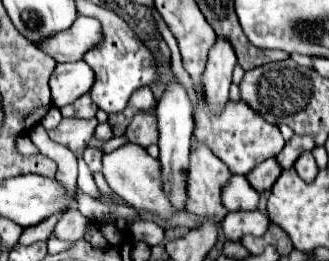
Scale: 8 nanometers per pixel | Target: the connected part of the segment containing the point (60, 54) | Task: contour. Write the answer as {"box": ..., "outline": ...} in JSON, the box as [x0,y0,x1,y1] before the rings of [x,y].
{"box":[40,16,102,62],"outline":[[[78,16],[72,28],[58,32],[52,40],[44,40],[40,48],[56,62],[78,62],[84,58],[84,52],[96,48],[102,38],[102,26],[96,18]]]}

